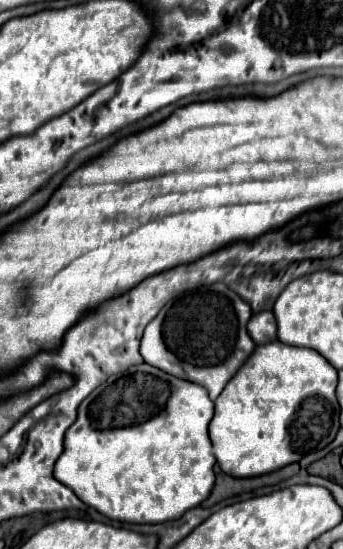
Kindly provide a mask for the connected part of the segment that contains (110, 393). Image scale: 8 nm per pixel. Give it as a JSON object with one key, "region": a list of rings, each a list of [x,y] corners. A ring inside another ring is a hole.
{"region":[[[137,364],[131,366],[127,370],[123,370],[121,374],[113,374],[109,376],[99,388],[95,388],[79,406],[79,416],[75,420],[75,424],[67,430],[65,434],[65,450],[59,456],[57,464],[55,464],[55,478],[69,486],[87,506],[95,508],[97,512],[101,512],[103,516],[111,518],[111,520],[119,520],[119,522],[131,522],[131,524],[159,524],[159,522],[167,522],[167,520],[177,520],[181,518],[187,510],[199,506],[211,492],[213,482],[215,482],[215,474],[213,474],[213,464],[215,464],[215,456],[211,452],[211,440],[207,434],[207,426],[213,418],[213,402],[207,394],[207,390],[199,384],[193,384],[189,380],[181,380],[175,376],[169,376],[167,372],[161,372],[159,368],[153,368],[149,364]]]}

